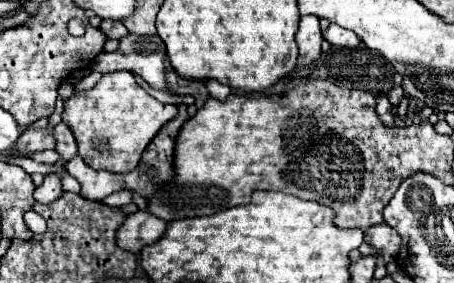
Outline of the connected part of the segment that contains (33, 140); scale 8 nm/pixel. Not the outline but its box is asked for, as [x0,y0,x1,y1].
[16,125,56,155]

